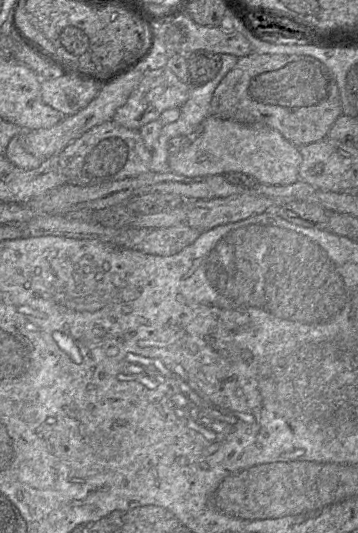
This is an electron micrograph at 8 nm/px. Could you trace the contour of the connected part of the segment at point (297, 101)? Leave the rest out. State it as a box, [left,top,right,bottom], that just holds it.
[209,52,342,147]

